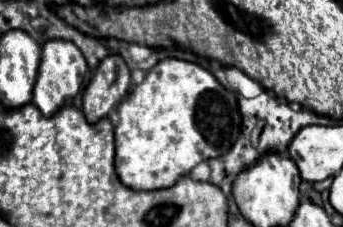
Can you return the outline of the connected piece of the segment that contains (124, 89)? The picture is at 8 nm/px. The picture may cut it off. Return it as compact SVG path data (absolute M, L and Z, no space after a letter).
M118 54L104 58L82 96L86 120L94 124L106 118L108 112L130 94L130 88L130 70L126 62Z

